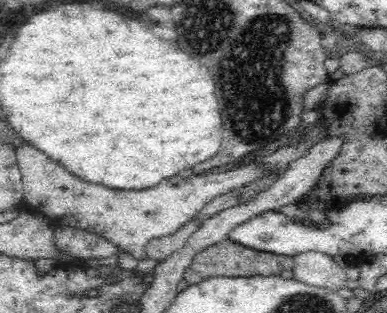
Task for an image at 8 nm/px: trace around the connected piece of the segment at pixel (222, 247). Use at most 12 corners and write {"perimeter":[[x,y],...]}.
{"perimeter":[[227,237],[184,270],[192,285],[211,277],[279,275],[294,257]]}

